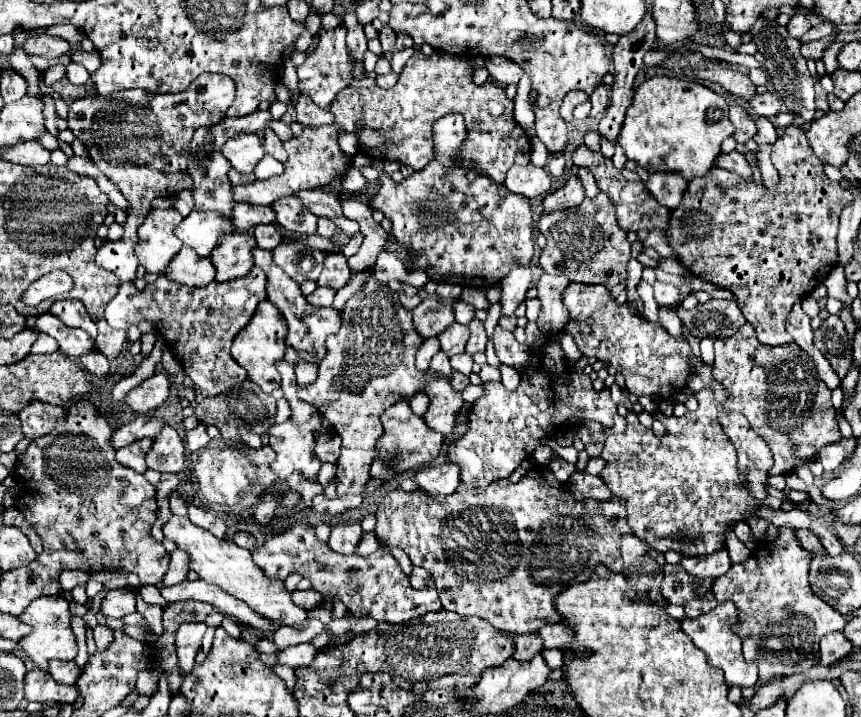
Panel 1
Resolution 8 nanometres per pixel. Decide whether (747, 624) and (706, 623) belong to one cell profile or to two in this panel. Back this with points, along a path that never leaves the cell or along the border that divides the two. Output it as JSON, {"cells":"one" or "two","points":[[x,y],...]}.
{"cells":"two","points":[[718,604],[732,602],[732,605],[736,606],[737,619],[730,627],[735,634],[740,636],[744,659],[748,663],[755,663]]}

